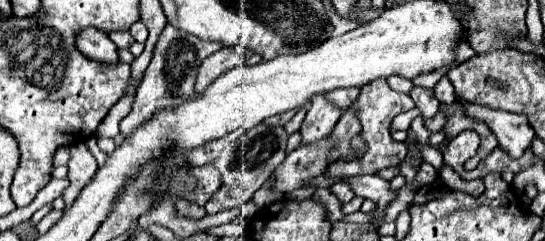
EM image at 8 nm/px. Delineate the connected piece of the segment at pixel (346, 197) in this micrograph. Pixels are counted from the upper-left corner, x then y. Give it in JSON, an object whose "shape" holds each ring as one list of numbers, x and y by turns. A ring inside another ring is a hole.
{"shape":[[338,182,338,184,334,184,334,186,332,186,332,192,340,198,340,202,350,202,350,200,354,198,352,188,350,188,350,184,346,184,346,182]]}

